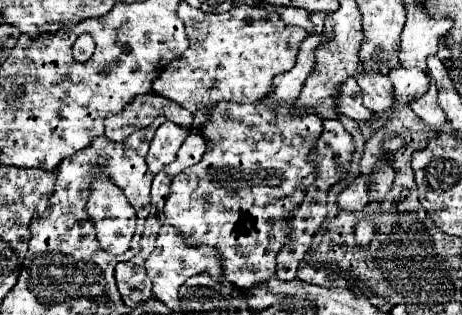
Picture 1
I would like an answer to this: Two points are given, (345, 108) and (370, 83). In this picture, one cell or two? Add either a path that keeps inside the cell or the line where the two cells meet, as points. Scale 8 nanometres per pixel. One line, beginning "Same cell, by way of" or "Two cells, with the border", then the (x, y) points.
Two cells, with the border (356, 79), (356, 82), (358, 83), (358, 86), (361, 88), (363, 94), (364, 106), (366, 106), (368, 110), (371, 110), (372, 113)

